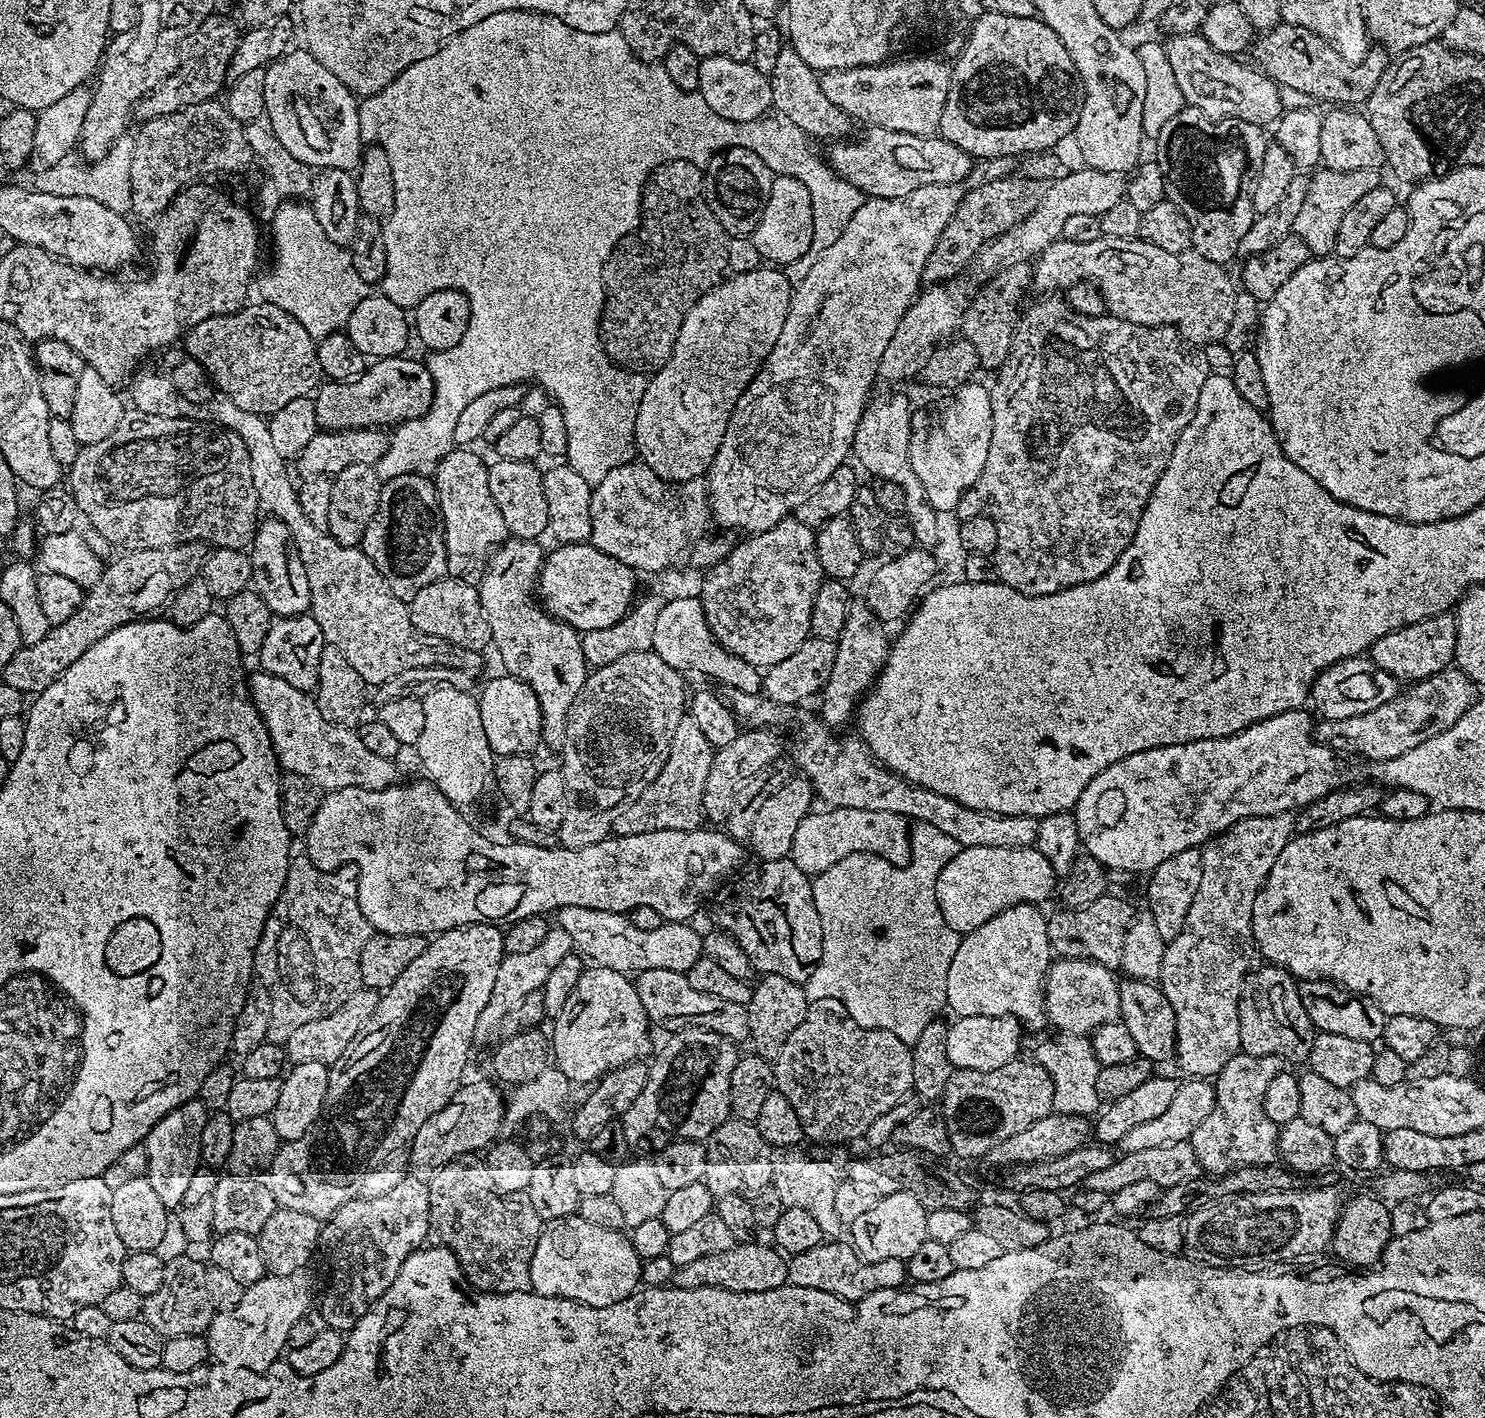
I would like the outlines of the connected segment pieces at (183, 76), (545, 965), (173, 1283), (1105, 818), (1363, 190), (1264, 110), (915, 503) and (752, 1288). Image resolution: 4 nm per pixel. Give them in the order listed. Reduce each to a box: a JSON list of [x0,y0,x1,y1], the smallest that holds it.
[[134,10,242,121],[475,926,573,1045],[141,1254,214,1339],[1074,708,1345,873],[1293,167,1382,258],[1164,34,1282,126],[851,392,940,550],[670,1242,788,1292]]

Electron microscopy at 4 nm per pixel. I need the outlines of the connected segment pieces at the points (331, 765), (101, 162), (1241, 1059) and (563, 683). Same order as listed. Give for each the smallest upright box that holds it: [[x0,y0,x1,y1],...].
[[246,670,397,792],[34,134,132,213],[1190,1051,1282,1174],[478,540,590,750]]

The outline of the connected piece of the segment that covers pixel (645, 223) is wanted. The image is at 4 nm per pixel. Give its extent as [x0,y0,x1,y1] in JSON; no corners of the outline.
[600,160,729,374]

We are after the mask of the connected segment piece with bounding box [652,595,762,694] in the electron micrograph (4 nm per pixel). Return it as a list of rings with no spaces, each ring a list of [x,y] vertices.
[[[695,595],[665,599],[662,614],[658,614],[658,623],[654,626],[652,651],[658,654],[658,658],[662,658],[662,662],[666,662],[666,666],[674,666],[682,674],[701,672],[702,675],[725,684],[725,689],[742,694],[757,694],[761,691],[761,669],[730,654],[717,642],[704,620],[704,611]]]

